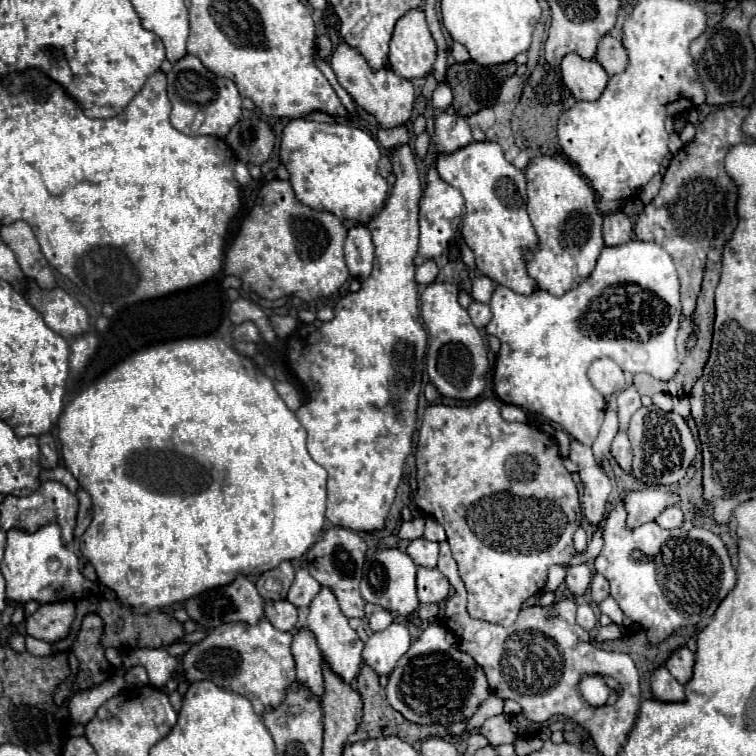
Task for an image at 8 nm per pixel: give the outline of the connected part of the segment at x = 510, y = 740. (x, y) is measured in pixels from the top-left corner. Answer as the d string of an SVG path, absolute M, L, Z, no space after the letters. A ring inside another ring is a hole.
M505 714L487 718L479 732L481 732L493 746L499 746L499 744L515 744L515 740L517 740L517 736L511 732L509 716L505 716Z

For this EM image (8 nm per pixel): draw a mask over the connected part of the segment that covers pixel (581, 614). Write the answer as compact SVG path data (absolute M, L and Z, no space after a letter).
M579 606L577 608L577 624L581 628L587 628L587 632L591 632L597 626L597 618L595 618L591 606Z

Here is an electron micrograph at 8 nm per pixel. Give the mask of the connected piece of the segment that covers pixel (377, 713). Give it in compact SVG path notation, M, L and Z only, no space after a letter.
M363 666L359 676L357 676L357 692L361 694L361 700L363 700L363 722L359 724L357 732L349 736L349 742L361 742L361 740L367 740L367 738L383 738L383 736L399 736L403 738L407 744L417 744L425 738L431 738L431 736L439 736L439 738L445 738L445 740L451 740L453 736L447 734L447 728L441 726L441 724L433 724L433 726L419 726L419 724L413 724L409 720L405 720L399 712L395 712L389 704L387 704L387 698L385 698L385 690L379 686L379 676L369 668L369 666Z

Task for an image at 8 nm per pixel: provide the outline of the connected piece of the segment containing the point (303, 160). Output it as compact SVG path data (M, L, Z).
M291 120L283 128L281 136L281 162L289 170L291 186L299 202L315 210L327 210L341 220L355 220L367 224L385 204L389 186L387 180L379 174L377 162L381 158L381 150L377 142L361 128L347 126L347 124L323 124L313 120Z

